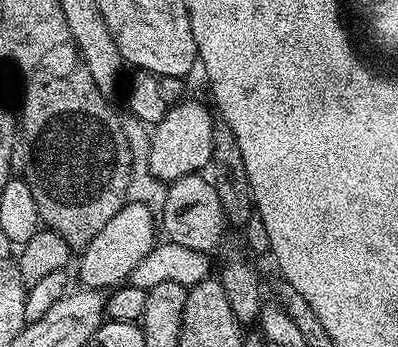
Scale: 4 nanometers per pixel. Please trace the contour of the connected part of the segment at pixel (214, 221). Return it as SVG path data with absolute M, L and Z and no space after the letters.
M198 173L179 177L164 190L165 200L161 203L161 215L159 211L159 227L164 238L187 249L213 253L221 243L221 234L227 228L227 220L223 205L219 205L219 193L215 193L212 182L204 174Z

